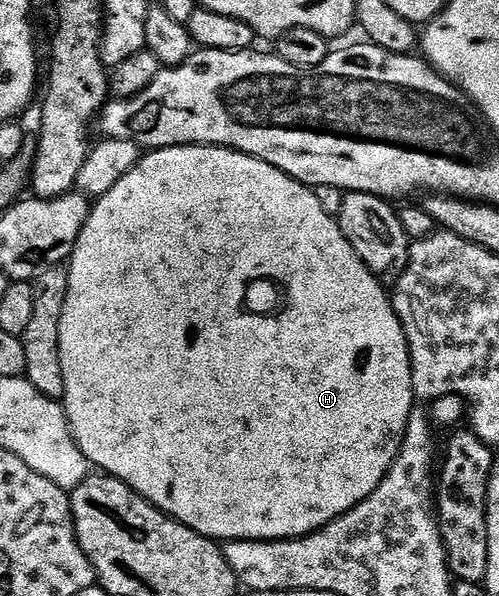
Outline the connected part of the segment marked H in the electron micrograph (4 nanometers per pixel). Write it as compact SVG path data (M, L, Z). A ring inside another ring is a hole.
M186 143L183 147L158 147L153 150L140 148L135 154L133 162L119 171L100 189L91 189L84 192L83 214L79 230L73 235L70 251L59 266L61 273L61 289L57 296L54 311L53 328L55 329L57 356L59 357L60 373L58 375L59 394L61 403L65 406L65 416L75 429L82 444L89 447L90 452L96 453L100 458L109 459L118 463L123 470L137 478L149 503L164 511L171 519L177 519L200 535L216 541L236 541L238 539L300 539L302 535L310 535L319 531L332 519L337 519L347 513L355 505L359 505L383 481L383 477L391 469L391 465L401 452L401 442L409 424L409 417L415 410L415 396L413 394L413 358L409 352L409 338L393 308L390 292L380 278L370 271L360 255L341 231L340 222L325 212L321 199L312 186L306 185L300 179L293 179L286 171L277 168L277 164L263 161L256 155L248 155L242 151L234 151L232 147L214 147L212 145L198 145Z

